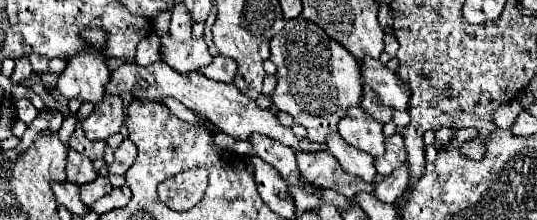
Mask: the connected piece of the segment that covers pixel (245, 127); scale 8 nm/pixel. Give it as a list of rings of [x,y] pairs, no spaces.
[[[157,60],[155,64],[151,66],[139,66],[135,62],[125,62],[121,64],[119,68],[115,68],[111,72],[111,80],[107,84],[107,94],[125,94],[125,92],[131,92],[135,98],[141,98],[141,100],[151,100],[151,102],[157,102],[157,100],[163,100],[163,98],[175,98],[179,100],[183,106],[187,106],[189,110],[201,114],[203,118],[207,118],[209,122],[215,122],[215,126],[233,136],[233,138],[239,138],[239,140],[247,140],[249,134],[257,132],[257,134],[263,134],[263,136],[269,136],[293,150],[305,150],[305,152],[313,152],[313,150],[321,150],[323,146],[315,144],[315,142],[307,142],[303,138],[295,138],[291,128],[285,128],[277,122],[275,114],[271,110],[261,110],[255,100],[243,96],[235,84],[227,84],[227,82],[215,82],[215,80],[209,80],[205,78],[203,74],[199,72],[189,72],[189,74],[181,74],[177,70],[171,70],[169,64],[165,64],[163,60]]]

